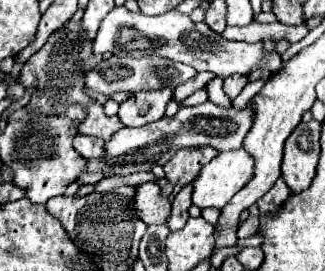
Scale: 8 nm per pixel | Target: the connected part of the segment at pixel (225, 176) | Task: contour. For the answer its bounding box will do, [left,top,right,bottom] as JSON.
[193,149,253,209]

